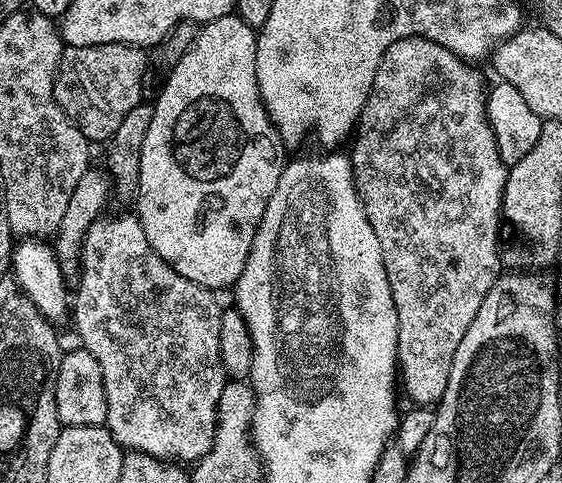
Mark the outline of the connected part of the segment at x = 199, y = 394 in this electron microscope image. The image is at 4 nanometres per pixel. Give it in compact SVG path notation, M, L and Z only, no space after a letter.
M136 213L121 214L118 218L98 217L91 224L87 236L83 240L79 277L76 279L75 293L71 298L71 322L77 325L77 334L81 337L80 345L95 360L99 360L99 368L103 372L103 392L107 392L107 420L105 425L115 436L115 440L126 451L139 454L150 454L163 458L174 464L196 464L209 451L217 427L217 405L219 396L226 384L225 369L219 356L219 320L221 319L222 303L217 303L218 295L206 286L187 280L187 276L179 276L175 268L171 268L159 256L159 252L151 249L151 240L147 240L147 232L143 232L143 224L137 219Z

